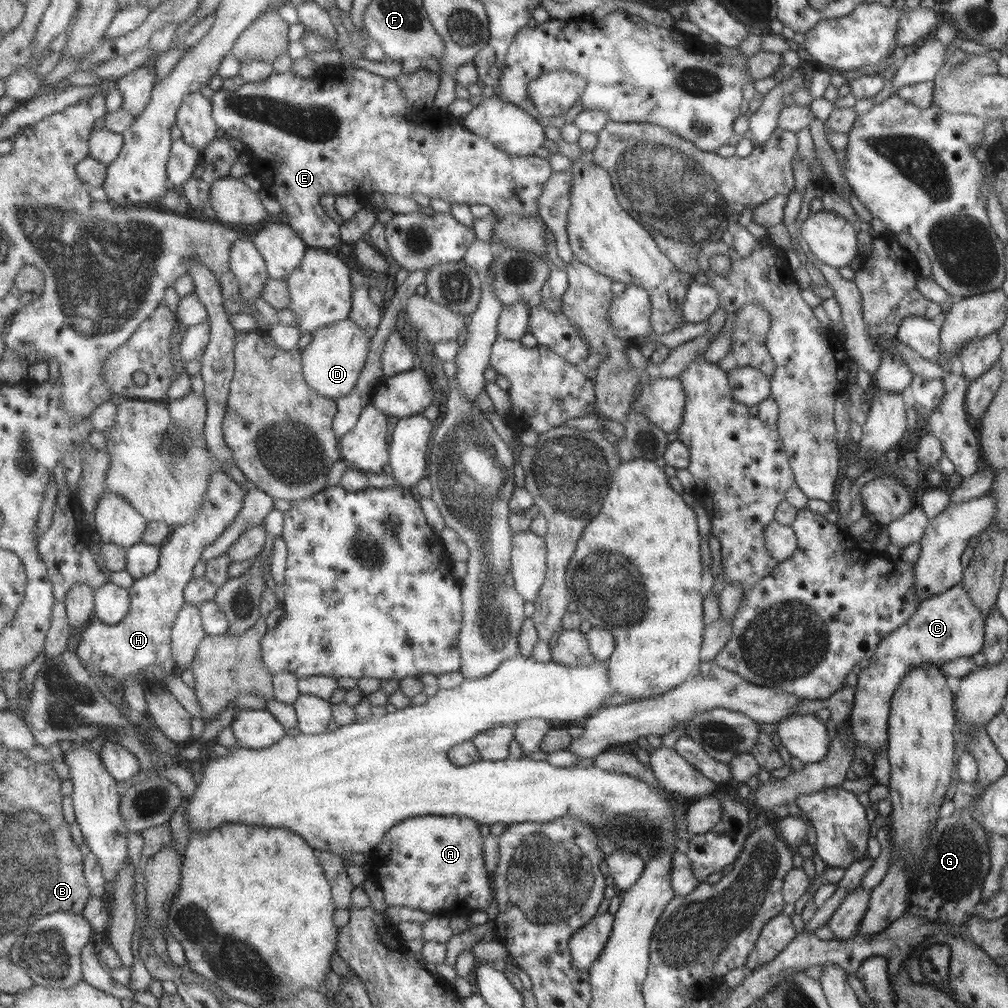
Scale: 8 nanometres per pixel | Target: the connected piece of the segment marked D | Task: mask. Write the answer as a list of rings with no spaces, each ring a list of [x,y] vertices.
[[[351,318],[317,331],[312,344],[304,350],[305,371],[310,386],[332,399],[350,396],[361,381],[370,350],[372,337],[363,326]]]

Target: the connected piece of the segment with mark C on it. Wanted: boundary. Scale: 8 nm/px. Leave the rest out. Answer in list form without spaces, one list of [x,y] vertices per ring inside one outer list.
[[[962,583],[955,584],[940,594],[935,594],[926,600],[921,600],[917,611],[910,617],[906,624],[890,633],[876,649],[870,658],[870,666],[862,669],[855,686],[855,697],[848,720],[853,728],[853,733],[860,745],[869,746],[874,757],[879,753],[880,747],[887,742],[889,729],[889,714],[891,711],[891,698],[905,675],[923,664],[944,664],[956,660],[961,656],[974,656],[983,649],[985,643],[985,618],[971,601],[966,587]]]

